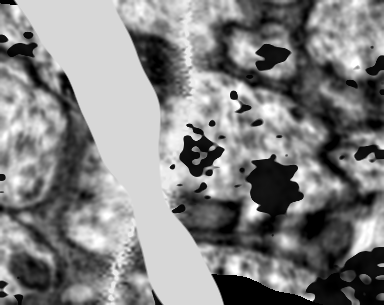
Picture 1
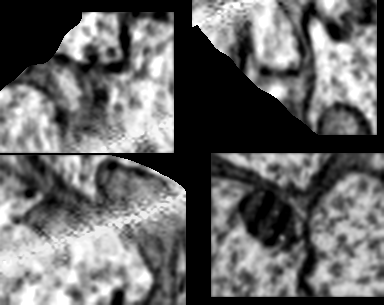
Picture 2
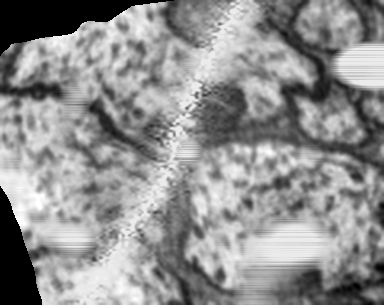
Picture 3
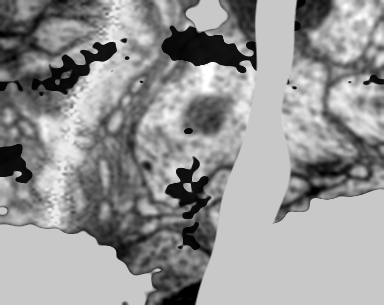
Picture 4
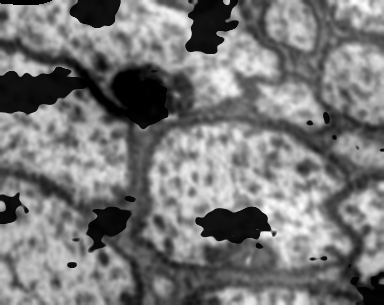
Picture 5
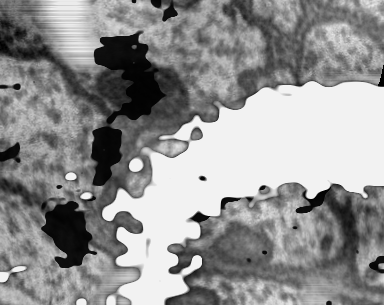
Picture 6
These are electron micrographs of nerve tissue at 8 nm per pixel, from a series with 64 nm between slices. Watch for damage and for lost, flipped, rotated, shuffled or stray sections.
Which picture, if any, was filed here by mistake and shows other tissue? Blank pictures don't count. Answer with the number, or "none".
4

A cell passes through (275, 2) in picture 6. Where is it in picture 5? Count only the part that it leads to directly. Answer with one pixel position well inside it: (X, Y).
(288, 21)

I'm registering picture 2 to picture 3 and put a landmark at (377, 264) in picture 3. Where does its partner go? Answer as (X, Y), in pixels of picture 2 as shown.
(148, 18)

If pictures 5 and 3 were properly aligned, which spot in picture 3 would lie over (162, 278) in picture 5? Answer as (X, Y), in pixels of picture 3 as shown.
(216, 298)

